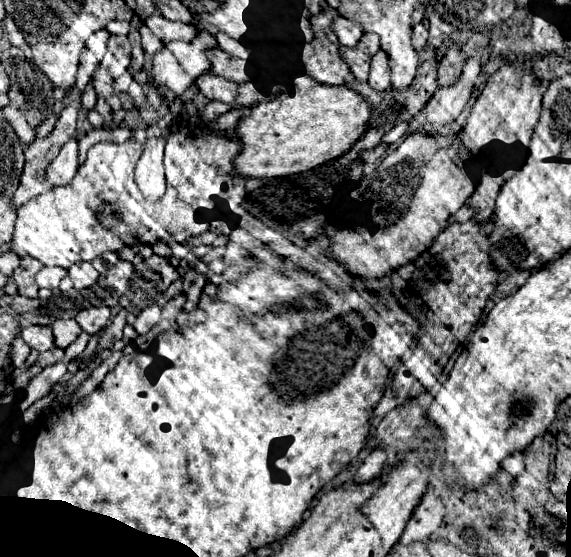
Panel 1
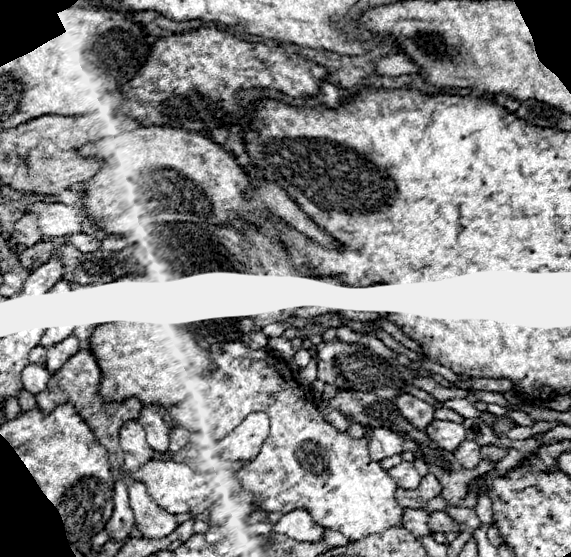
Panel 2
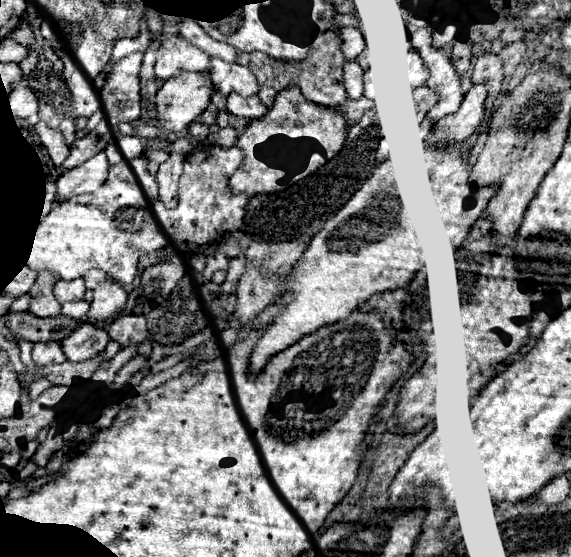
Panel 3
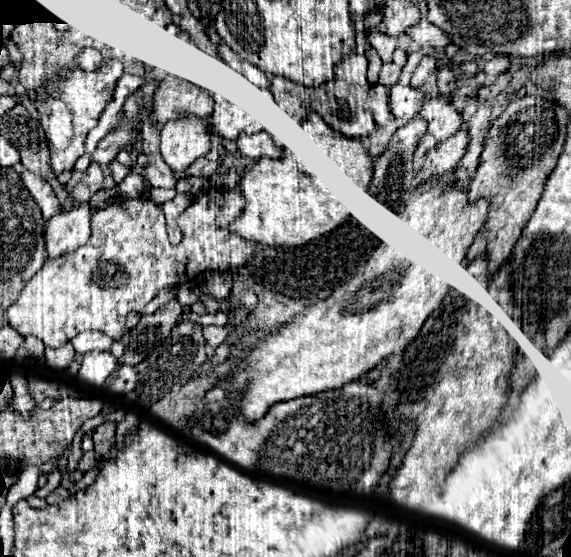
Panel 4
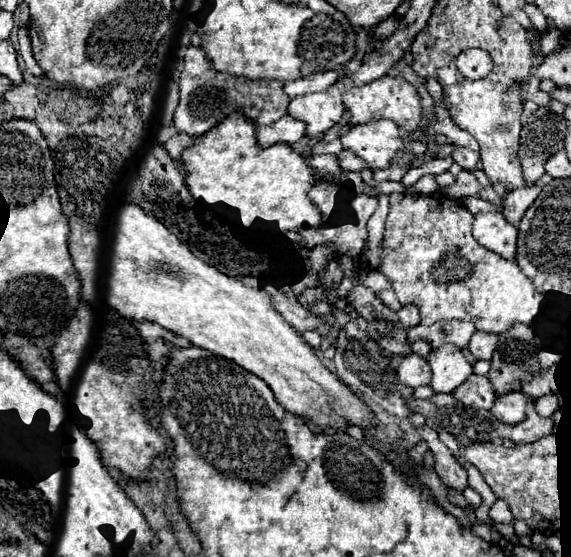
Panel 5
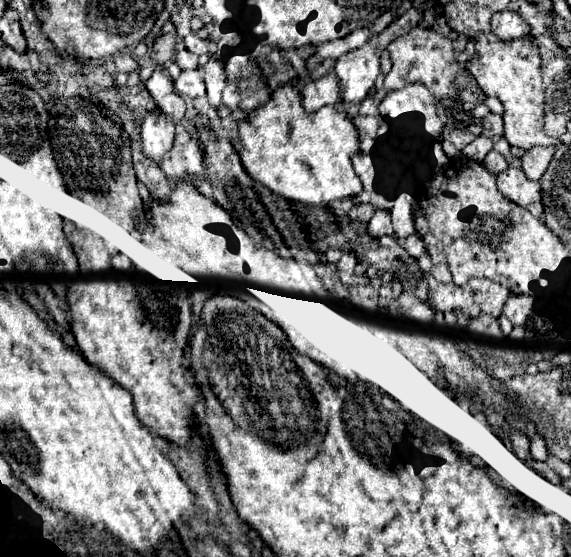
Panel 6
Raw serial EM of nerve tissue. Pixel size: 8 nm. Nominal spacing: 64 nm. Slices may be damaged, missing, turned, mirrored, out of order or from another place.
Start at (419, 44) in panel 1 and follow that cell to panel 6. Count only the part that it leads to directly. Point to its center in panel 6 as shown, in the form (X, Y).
(185, 60)

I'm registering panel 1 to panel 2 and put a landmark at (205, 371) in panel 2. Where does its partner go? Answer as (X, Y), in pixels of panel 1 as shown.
(221, 173)

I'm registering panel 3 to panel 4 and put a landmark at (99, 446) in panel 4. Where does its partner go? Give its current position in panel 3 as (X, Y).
(82, 437)

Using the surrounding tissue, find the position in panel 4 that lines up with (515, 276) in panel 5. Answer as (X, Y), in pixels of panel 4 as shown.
(37, 283)

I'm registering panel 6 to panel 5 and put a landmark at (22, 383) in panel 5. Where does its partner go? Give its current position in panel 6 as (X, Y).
(32, 322)

